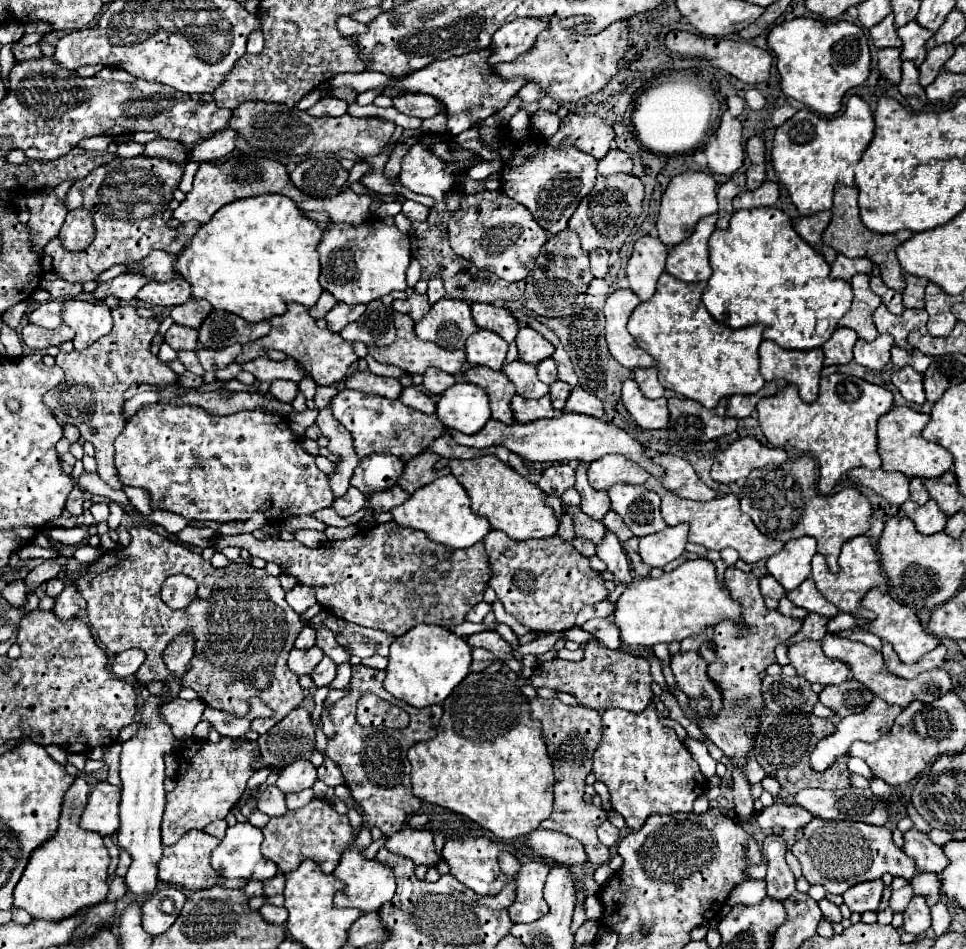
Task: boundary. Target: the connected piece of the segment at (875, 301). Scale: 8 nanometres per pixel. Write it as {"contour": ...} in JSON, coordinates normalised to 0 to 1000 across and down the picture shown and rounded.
{"contour":[[[894,288],[882,292],[882,305],[884,305],[882,326],[870,336],[870,345],[880,345],[888,351],[890,357],[905,359],[909,355],[909,347],[903,340],[903,330],[913,317],[901,305],[901,294]]]}

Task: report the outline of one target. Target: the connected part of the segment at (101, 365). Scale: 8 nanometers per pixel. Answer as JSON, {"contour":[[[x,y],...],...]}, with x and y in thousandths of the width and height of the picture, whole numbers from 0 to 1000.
{"contour":[[[124,321],[116,326],[118,345],[110,355],[104,355],[99,361],[95,361],[91,368],[85,370],[72,370],[72,372],[60,372],[58,385],[62,385],[68,391],[68,401],[56,408],[46,416],[46,427],[54,433],[58,444],[62,448],[77,448],[81,450],[85,463],[97,469],[101,477],[101,501],[108,509],[112,509],[118,515],[126,515],[120,494],[118,494],[118,463],[130,448],[128,439],[128,414],[141,406],[141,404],[153,404],[164,410],[166,425],[182,425],[182,427],[203,427],[209,429],[213,435],[219,437],[240,437],[251,431],[273,431],[277,435],[286,435],[290,439],[302,437],[302,427],[292,425],[288,420],[282,420],[271,414],[242,414],[234,410],[224,412],[205,412],[201,408],[188,408],[184,404],[184,395],[174,387],[174,383],[168,383],[157,370],[155,361],[159,353],[164,351],[164,338],[161,336],[149,336],[143,334],[141,326],[137,321]]]}

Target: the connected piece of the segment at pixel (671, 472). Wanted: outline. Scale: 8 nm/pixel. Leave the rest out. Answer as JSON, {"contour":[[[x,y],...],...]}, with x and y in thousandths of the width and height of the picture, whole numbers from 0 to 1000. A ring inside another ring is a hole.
{"contour":[[[692,477],[675,482],[675,486],[679,486],[687,494],[687,503],[683,505],[685,511],[702,524],[718,528],[735,528],[741,524],[741,519],[725,507],[725,503],[718,498],[712,486]]]}

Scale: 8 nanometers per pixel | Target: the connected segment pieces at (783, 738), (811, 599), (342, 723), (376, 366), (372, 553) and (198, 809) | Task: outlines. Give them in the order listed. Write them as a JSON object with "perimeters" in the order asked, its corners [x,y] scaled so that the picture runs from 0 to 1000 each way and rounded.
{"perimeters":[[[[793,751],[787,760],[787,770],[781,779],[781,789],[778,798],[789,806],[795,819],[801,819],[807,829],[816,836],[822,838],[824,834],[832,829],[847,829],[847,831],[878,831],[882,829],[880,825],[880,812],[876,808],[878,796],[865,800],[853,815],[845,815],[836,806],[836,793],[845,787],[845,781],[861,774],[865,764],[857,758],[849,758],[843,751]]],[[[836,608],[830,616],[826,616],[822,623],[818,623],[816,631],[822,638],[832,640],[836,646],[847,646],[847,648],[853,648],[857,652],[861,652],[861,650],[867,648],[867,642],[859,633],[855,633],[853,629],[849,629],[849,625],[843,619],[841,608]]],[[[364,701],[364,718],[362,718],[362,728],[344,743],[342,747],[342,758],[346,762],[346,777],[340,779],[337,787],[337,798],[342,798],[354,812],[358,829],[362,831],[366,844],[375,852],[375,871],[385,874],[391,871],[398,880],[410,878],[416,867],[429,859],[435,850],[435,842],[427,838],[427,827],[424,827],[424,802],[420,800],[420,791],[433,783],[451,777],[453,760],[458,756],[458,745],[455,743],[445,743],[439,747],[424,745],[424,758],[427,762],[418,768],[379,768],[373,766],[369,760],[369,743],[371,737],[377,730],[387,730],[395,737],[402,737],[404,741],[410,743],[420,743],[418,739],[406,734],[398,726],[398,713],[400,709],[393,705],[385,705],[379,701]]],[[[383,374],[379,376],[381,380],[381,389],[387,393],[387,395],[395,395],[395,397],[408,397],[408,399],[414,399],[418,395],[418,391],[414,387],[408,387],[408,385],[400,385],[400,383],[391,383],[387,380]]],[[[389,551],[377,560],[371,560],[366,566],[356,570],[340,570],[327,579],[315,576],[306,570],[290,570],[290,568],[275,568],[267,570],[261,564],[224,564],[217,568],[222,579],[232,579],[236,574],[244,574],[257,579],[261,587],[269,587],[273,591],[284,591],[292,597],[294,604],[304,606],[308,614],[315,614],[327,623],[329,635],[333,640],[342,640],[346,648],[352,652],[393,663],[404,669],[414,671],[422,663],[435,656],[449,656],[462,663],[478,659],[482,654],[482,646],[499,633],[501,619],[507,610],[507,593],[501,581],[499,570],[484,579],[464,579],[455,572],[443,570],[437,560],[414,555],[412,551]]],[[[228,777],[226,783],[217,781],[199,781],[184,791],[184,812],[182,812],[182,829],[180,834],[172,836],[172,855],[170,855],[170,865],[168,865],[168,888],[170,890],[182,890],[190,878],[197,874],[211,874],[215,867],[224,863],[232,863],[238,852],[246,846],[251,836],[255,834],[257,821],[267,812],[261,808],[263,802],[269,800],[265,796],[267,783],[265,781],[255,781],[255,779],[242,779],[242,777]]]]}

